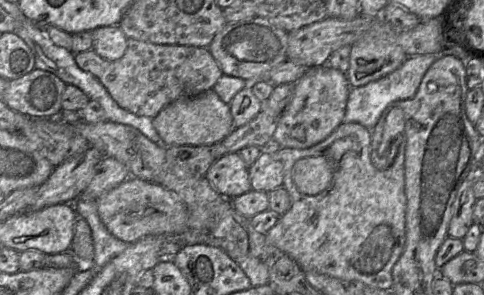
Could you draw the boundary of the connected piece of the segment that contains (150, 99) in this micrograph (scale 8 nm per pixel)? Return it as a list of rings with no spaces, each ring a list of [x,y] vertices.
[[[129,38],[125,54],[115,61],[100,57],[93,49],[74,54],[79,68],[95,76],[121,108],[150,118],[179,98],[212,89],[223,75],[207,47],[152,44]]]

